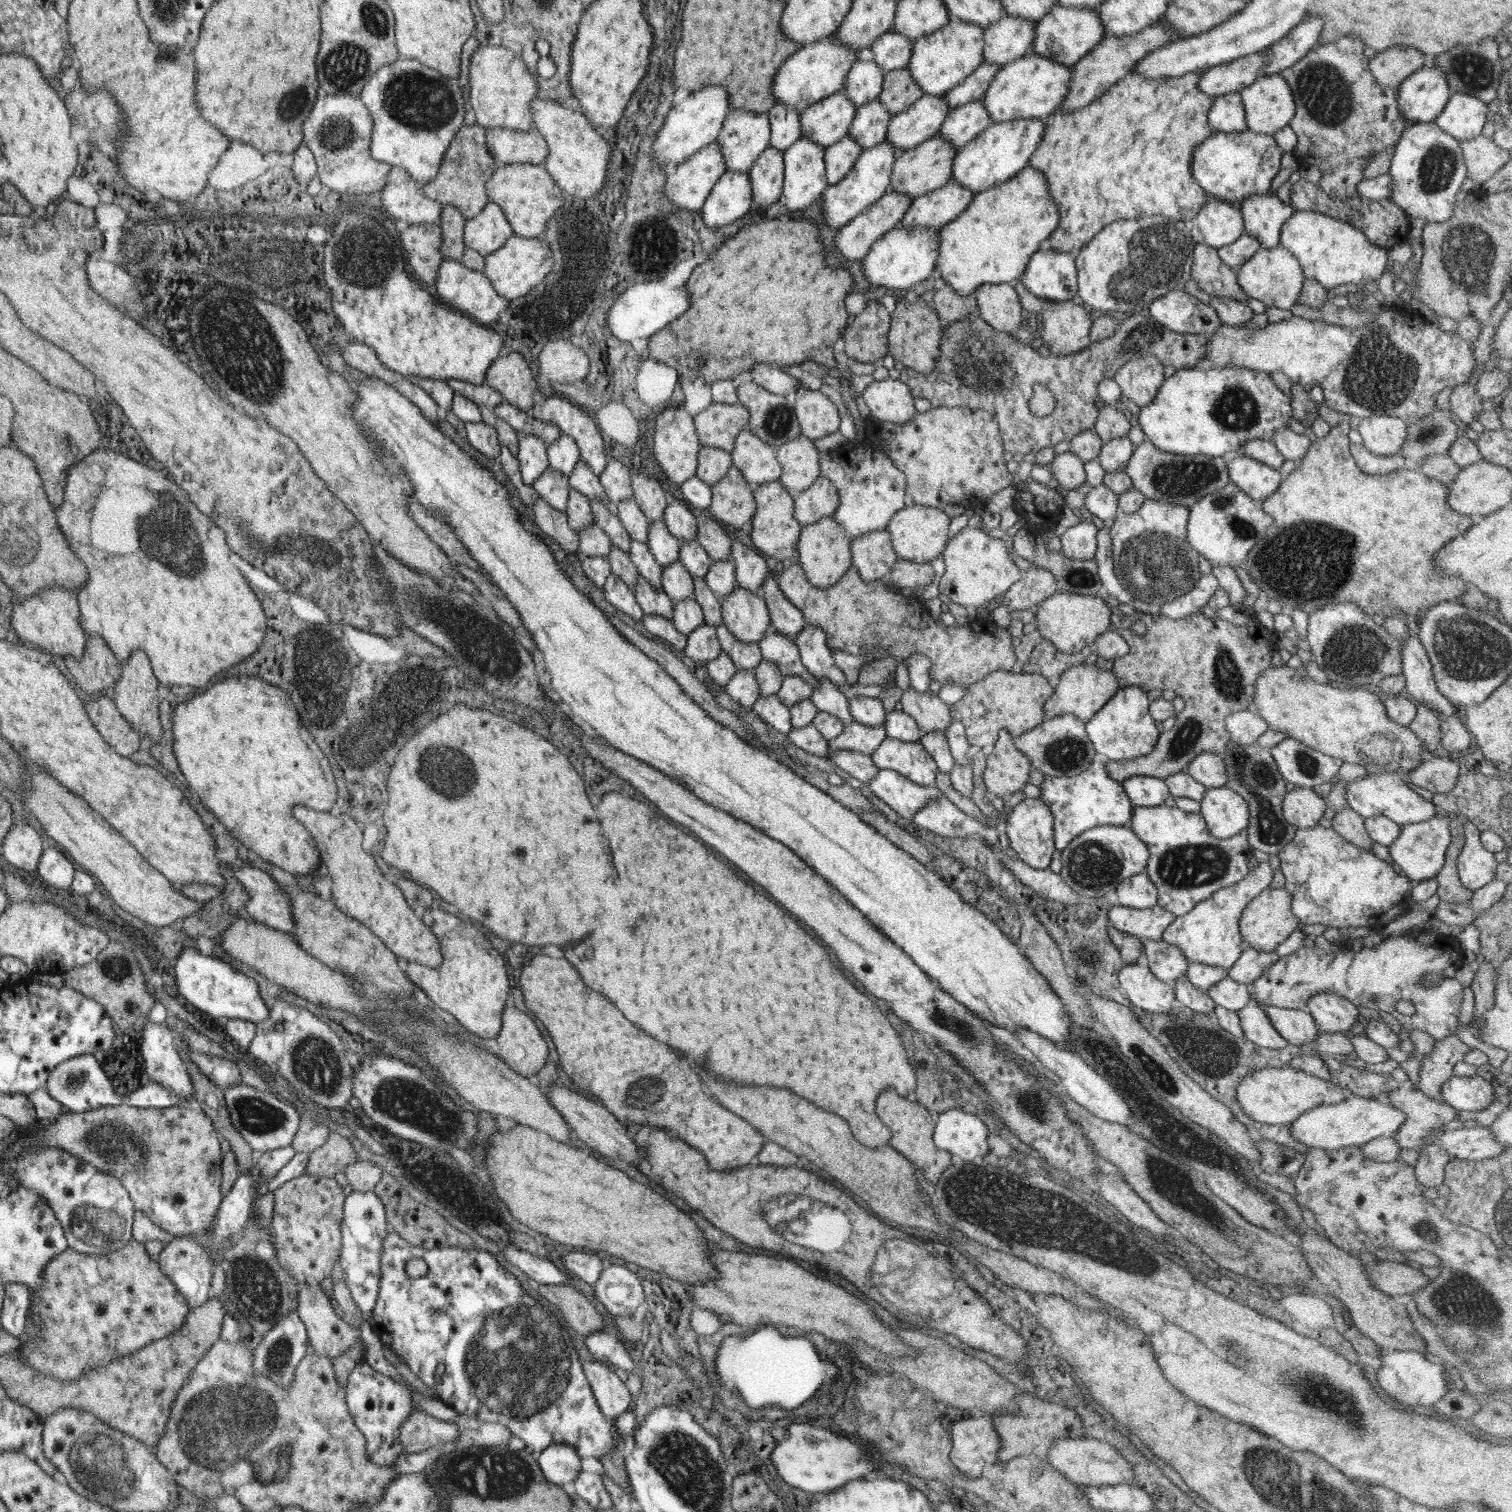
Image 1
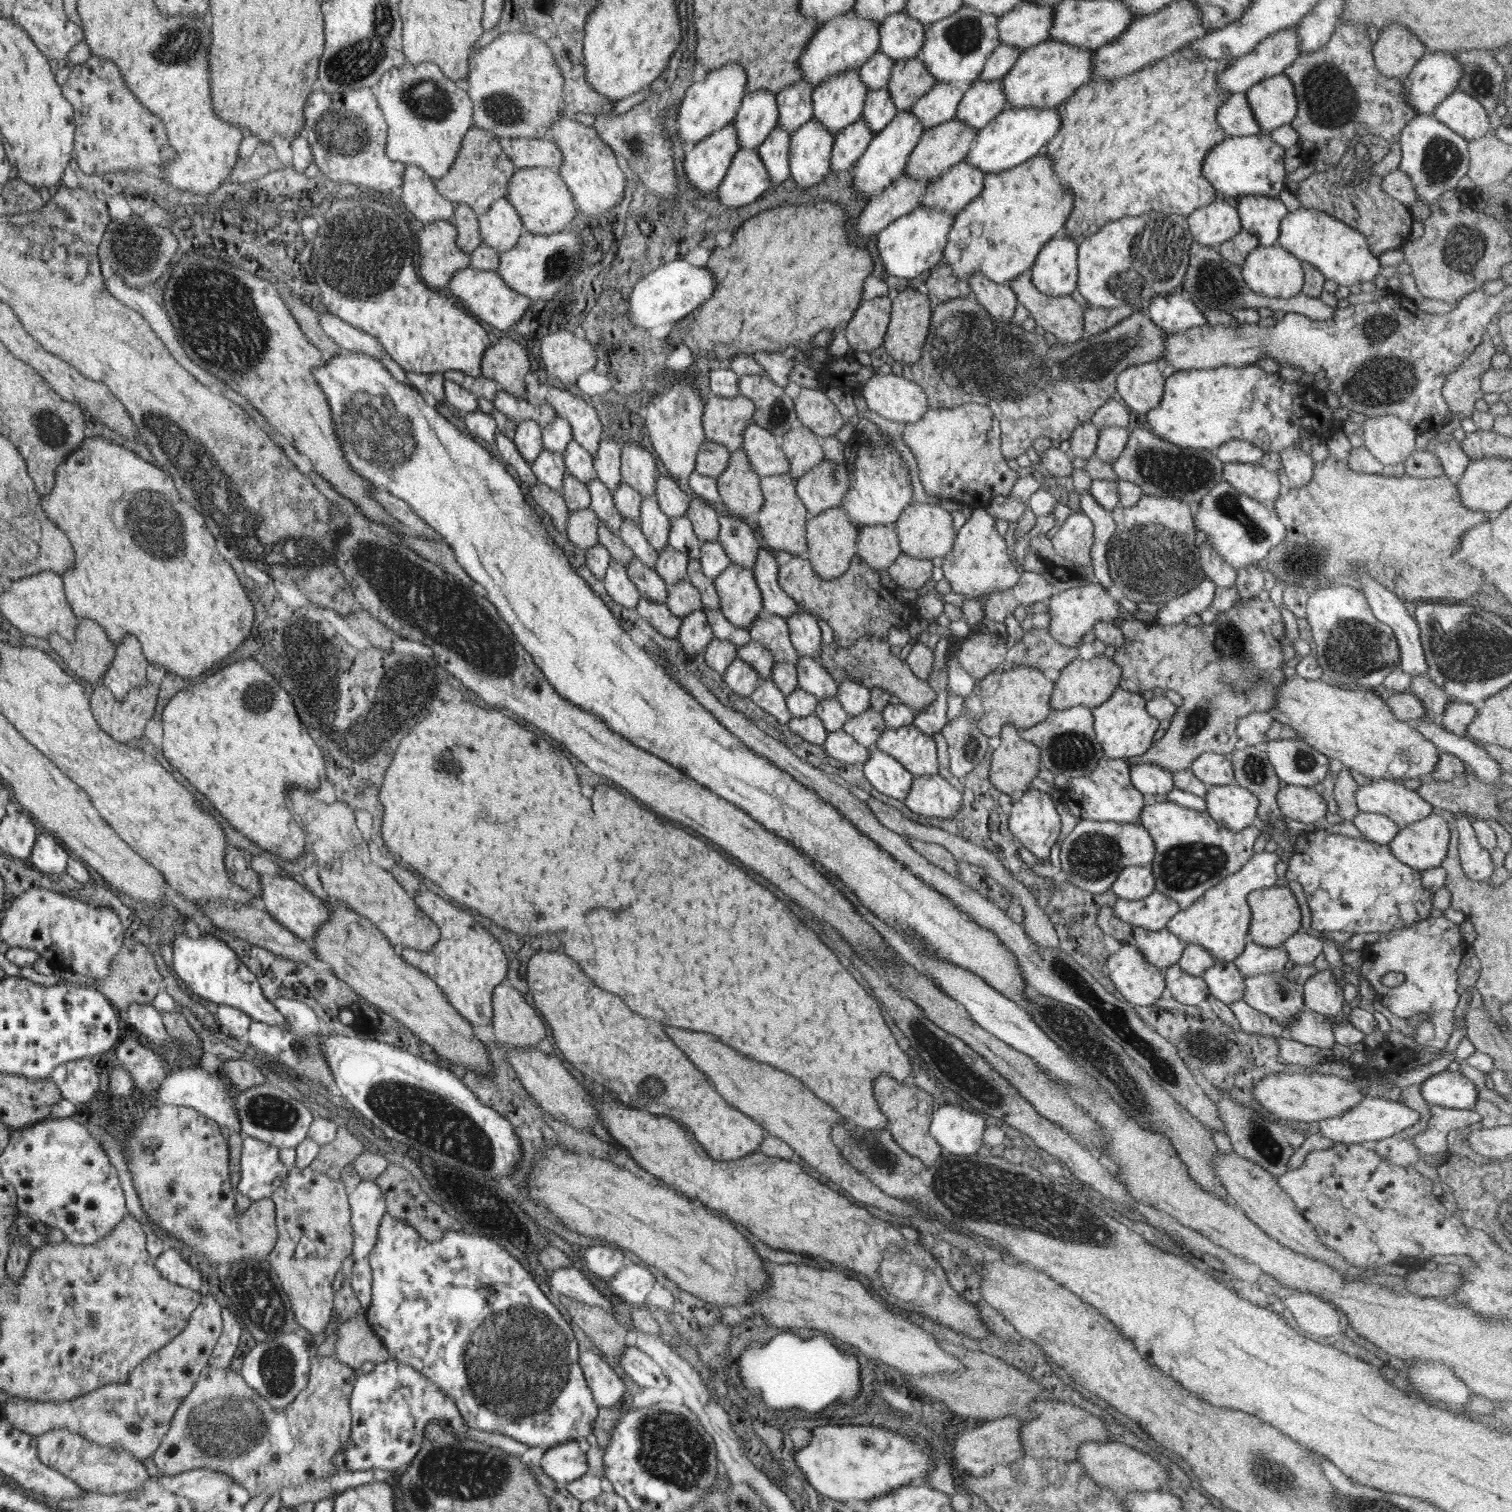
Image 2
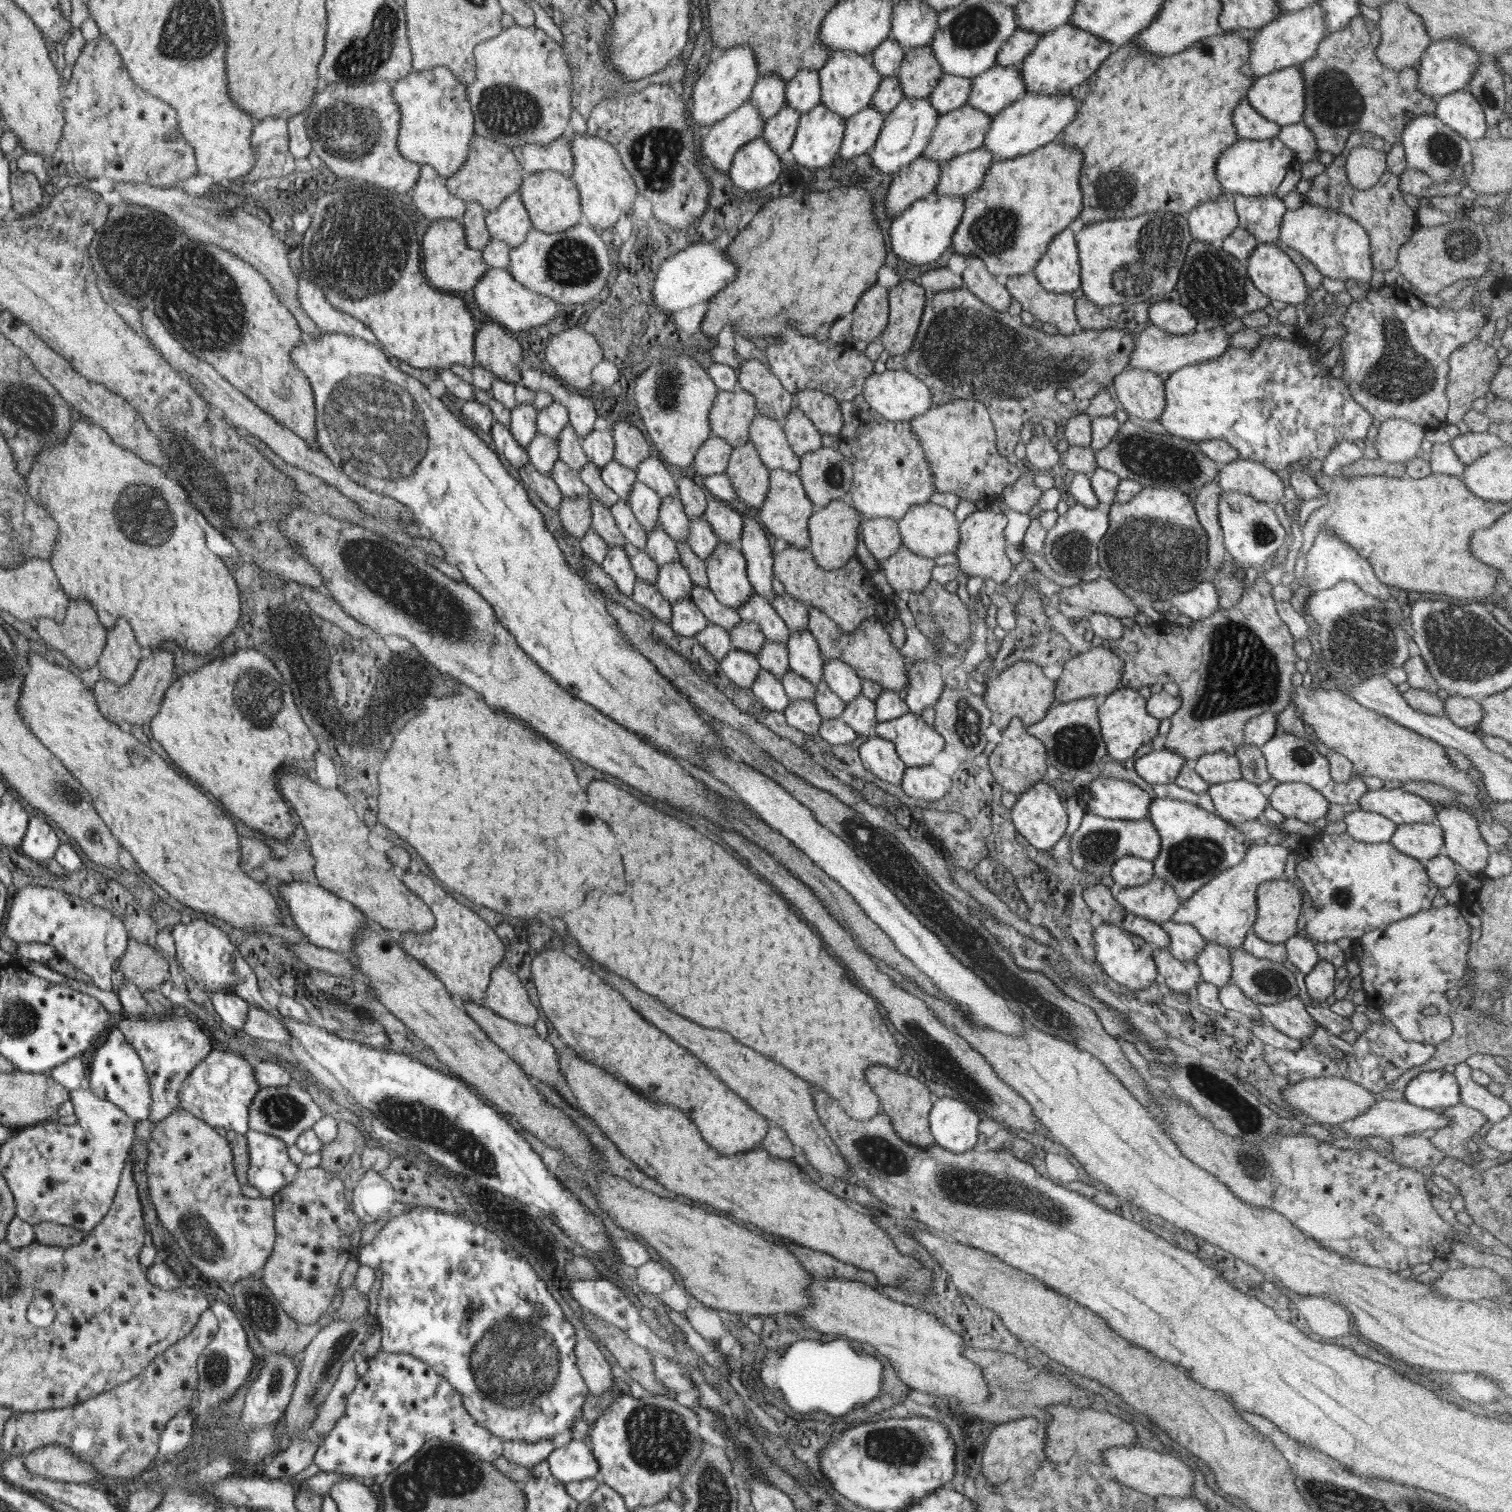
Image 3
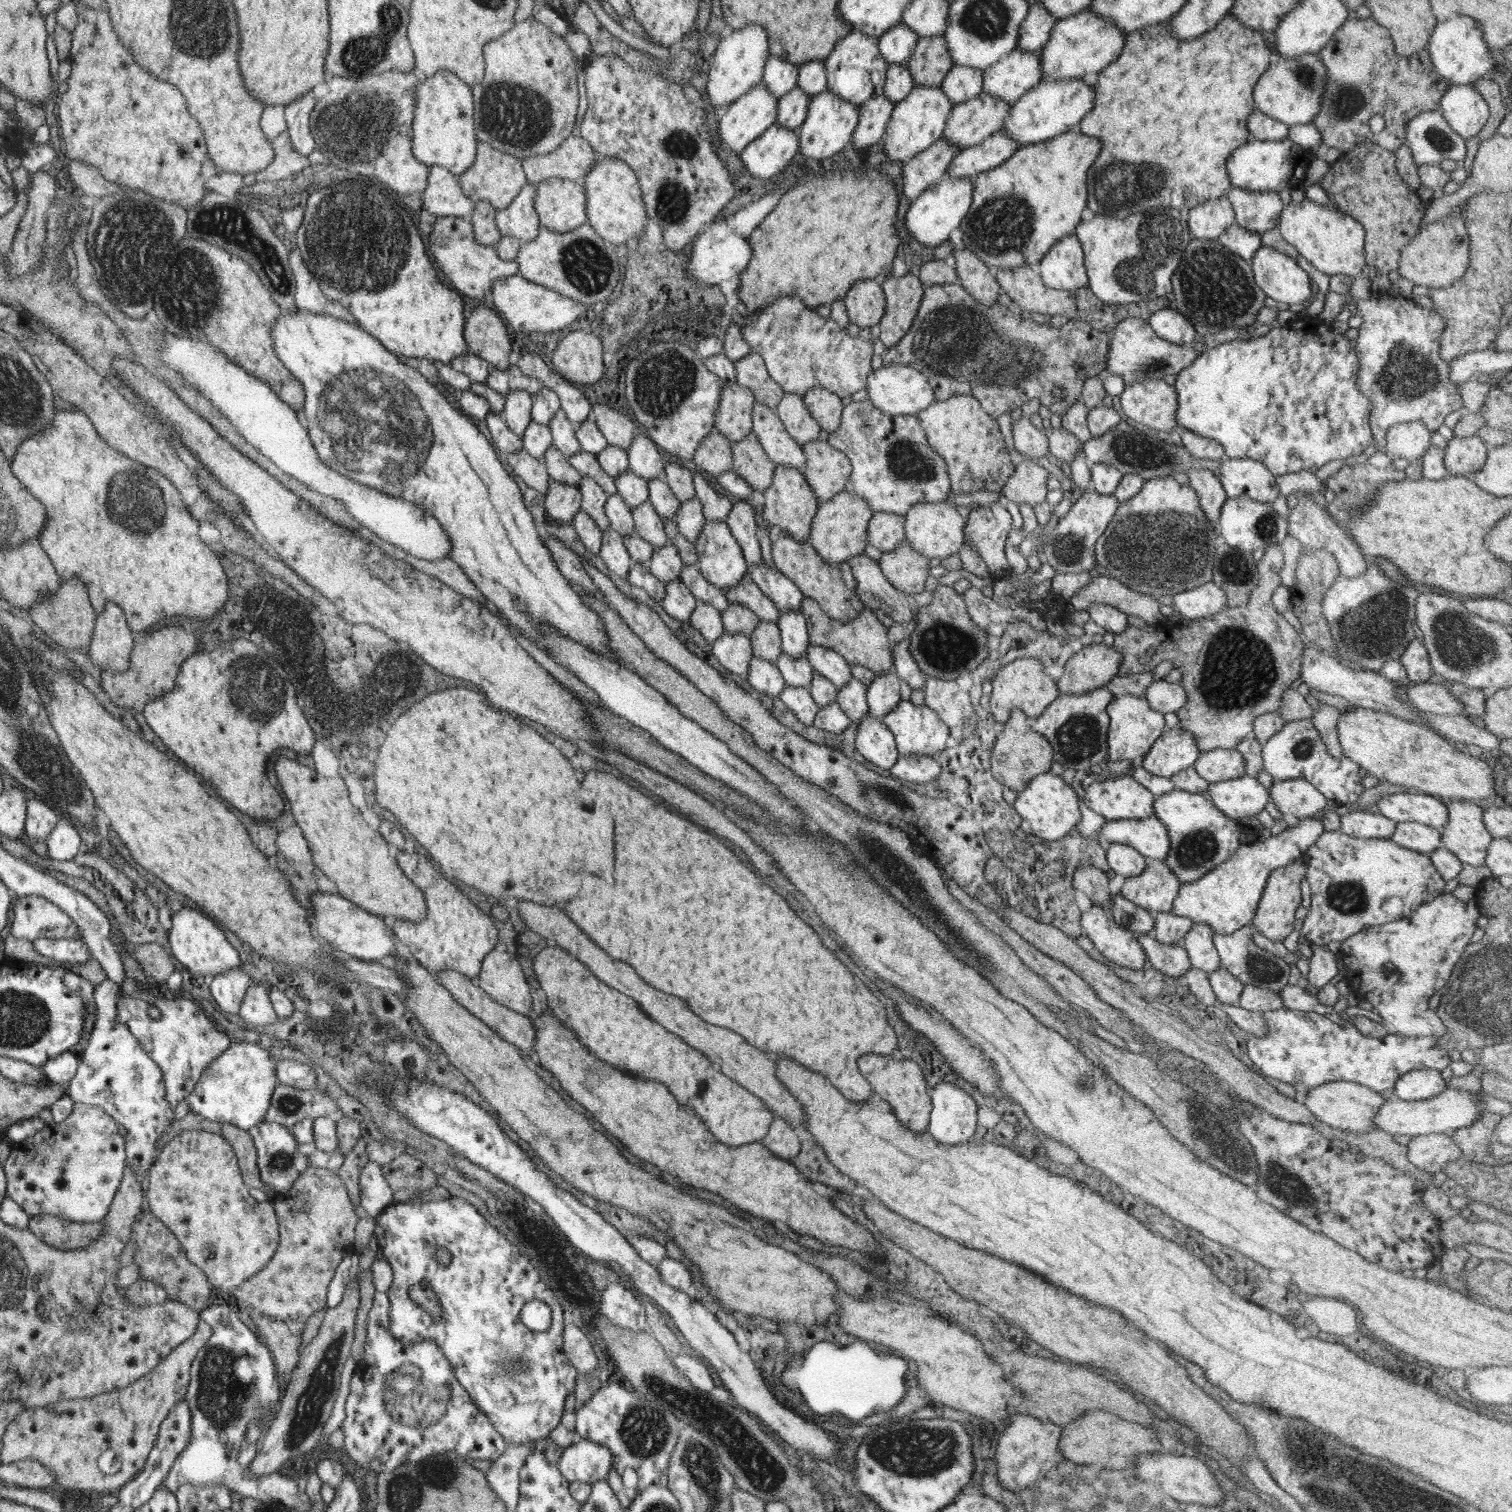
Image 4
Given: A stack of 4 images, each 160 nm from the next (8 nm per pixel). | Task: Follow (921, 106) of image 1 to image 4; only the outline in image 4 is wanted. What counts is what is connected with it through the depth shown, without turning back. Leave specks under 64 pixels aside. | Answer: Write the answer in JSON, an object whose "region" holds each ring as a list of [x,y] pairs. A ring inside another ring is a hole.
{"region":[[[954,65],[940,88],[954,105],[966,102],[982,93],[982,71],[970,66]]]}

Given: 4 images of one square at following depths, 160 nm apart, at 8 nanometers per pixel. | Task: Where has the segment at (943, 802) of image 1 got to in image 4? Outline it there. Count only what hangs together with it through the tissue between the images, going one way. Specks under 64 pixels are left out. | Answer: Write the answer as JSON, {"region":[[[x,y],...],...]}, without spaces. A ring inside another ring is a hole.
{"region":[[[898,755],[897,761],[888,773],[918,784],[931,784],[940,774],[942,767],[935,757],[926,755]]]}

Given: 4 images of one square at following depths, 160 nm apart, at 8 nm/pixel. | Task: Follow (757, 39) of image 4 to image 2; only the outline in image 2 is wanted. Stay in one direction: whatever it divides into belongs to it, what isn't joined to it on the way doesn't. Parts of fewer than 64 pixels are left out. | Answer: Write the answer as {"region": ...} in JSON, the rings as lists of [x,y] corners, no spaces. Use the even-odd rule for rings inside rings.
{"region":[[[738,64],[710,71],[704,80],[693,83],[682,95],[678,108],[678,134],[685,142],[700,142],[730,125],[740,109],[747,91],[747,72]]]}

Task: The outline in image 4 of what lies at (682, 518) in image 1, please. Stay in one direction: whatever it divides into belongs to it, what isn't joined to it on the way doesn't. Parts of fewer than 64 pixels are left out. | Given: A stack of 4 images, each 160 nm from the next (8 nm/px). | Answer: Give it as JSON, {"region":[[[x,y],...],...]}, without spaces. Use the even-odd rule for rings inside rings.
{"region":[[[634,435],[632,444],[627,448],[629,469],[647,481],[660,479],[665,481],[664,462],[656,443],[649,436]]]}

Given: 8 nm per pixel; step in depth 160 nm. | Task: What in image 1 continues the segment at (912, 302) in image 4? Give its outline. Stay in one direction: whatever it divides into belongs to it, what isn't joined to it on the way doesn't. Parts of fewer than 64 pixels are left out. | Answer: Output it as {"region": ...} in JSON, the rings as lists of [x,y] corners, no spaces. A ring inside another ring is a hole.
{"region":[[[899,295],[896,309],[891,313],[891,327],[887,334],[889,354],[895,360],[900,360],[906,369],[931,373],[940,354],[940,339],[944,330],[940,323],[936,310],[927,306],[922,299],[911,303]]]}

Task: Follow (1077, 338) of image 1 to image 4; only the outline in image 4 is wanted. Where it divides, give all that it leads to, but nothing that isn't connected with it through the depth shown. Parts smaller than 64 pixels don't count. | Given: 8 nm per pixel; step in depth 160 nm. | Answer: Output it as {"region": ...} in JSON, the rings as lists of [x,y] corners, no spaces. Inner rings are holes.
{"region":[[[1036,266],[1015,269],[995,268],[999,285],[1023,311],[1077,318],[1075,294],[1047,287]]]}

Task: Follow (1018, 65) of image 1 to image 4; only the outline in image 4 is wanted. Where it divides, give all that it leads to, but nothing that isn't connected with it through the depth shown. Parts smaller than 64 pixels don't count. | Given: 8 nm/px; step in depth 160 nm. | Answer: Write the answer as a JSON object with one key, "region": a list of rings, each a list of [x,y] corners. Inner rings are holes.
{"region":[[[1086,7],[1078,14],[1057,21],[1050,38],[1040,55],[1041,81],[1062,82],[1080,80],[1088,73],[1100,73],[1100,70],[1116,61],[1124,49],[1127,34],[1107,18],[1094,14]]]}

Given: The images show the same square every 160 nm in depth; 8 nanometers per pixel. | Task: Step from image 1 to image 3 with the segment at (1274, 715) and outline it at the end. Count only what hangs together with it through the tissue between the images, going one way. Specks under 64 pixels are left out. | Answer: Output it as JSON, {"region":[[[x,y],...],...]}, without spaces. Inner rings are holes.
{"region":[[[1314,685],[1310,688],[1299,686],[1294,690],[1292,701],[1297,704],[1297,709],[1301,712],[1305,726],[1310,725],[1322,744],[1328,748],[1333,748],[1336,752],[1343,754],[1350,759],[1353,770],[1361,776],[1378,776],[1383,781],[1428,781],[1447,786],[1454,792],[1455,799],[1466,806],[1471,807],[1477,813],[1485,811],[1477,799],[1478,787],[1472,780],[1470,770],[1456,769],[1448,758],[1445,746],[1439,745],[1432,739],[1426,738],[1405,726],[1396,724],[1391,718],[1384,716],[1374,710],[1362,706],[1359,702],[1352,700],[1345,692],[1339,689],[1324,689]]]}

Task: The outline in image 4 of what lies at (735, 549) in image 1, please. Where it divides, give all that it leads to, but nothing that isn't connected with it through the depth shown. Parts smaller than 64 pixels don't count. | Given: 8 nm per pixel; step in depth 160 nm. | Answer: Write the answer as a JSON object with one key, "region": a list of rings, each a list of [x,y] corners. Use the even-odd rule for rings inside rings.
{"region":[[[693,473],[695,496],[702,503],[706,519],[725,521],[732,508],[732,498],[720,494],[704,479],[703,473]]]}

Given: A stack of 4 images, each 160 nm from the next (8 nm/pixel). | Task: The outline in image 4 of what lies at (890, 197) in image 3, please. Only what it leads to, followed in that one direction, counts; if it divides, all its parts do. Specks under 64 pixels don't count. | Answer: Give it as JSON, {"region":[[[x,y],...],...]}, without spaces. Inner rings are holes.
{"region":[[[941,136],[932,146],[904,162],[902,167],[904,195],[914,201],[930,186],[938,184],[952,159],[960,151],[956,145],[951,145]]]}

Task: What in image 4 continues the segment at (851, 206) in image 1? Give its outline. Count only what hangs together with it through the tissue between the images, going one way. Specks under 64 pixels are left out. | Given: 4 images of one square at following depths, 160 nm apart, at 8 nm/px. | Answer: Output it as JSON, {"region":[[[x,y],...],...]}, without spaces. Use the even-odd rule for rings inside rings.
{"region":[[[940,86],[915,87],[904,101],[896,103],[881,141],[883,155],[890,160],[906,162],[932,146],[943,134],[954,104],[944,96]]]}

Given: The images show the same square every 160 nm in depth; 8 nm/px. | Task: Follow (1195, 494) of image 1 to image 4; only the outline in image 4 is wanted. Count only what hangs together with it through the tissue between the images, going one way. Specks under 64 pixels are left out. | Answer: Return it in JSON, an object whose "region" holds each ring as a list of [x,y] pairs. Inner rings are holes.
{"region":[[[1120,421],[1108,432],[1099,437],[1090,437],[1083,443],[1085,457],[1088,462],[1104,463],[1117,468],[1122,474],[1137,474],[1145,481],[1171,476],[1172,472],[1186,473],[1193,468],[1208,468],[1204,460],[1194,460],[1194,457],[1178,442],[1163,441],[1155,433],[1150,433],[1141,427],[1132,427],[1125,421]]]}

